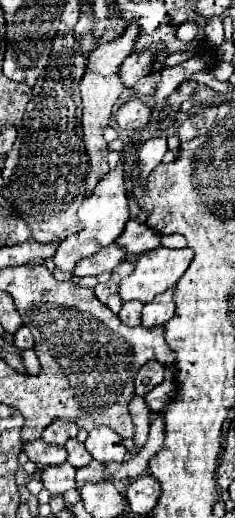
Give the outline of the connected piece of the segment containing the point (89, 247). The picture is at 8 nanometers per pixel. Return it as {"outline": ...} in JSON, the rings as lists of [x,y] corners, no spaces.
{"outline":[[[121,164],[115,170],[111,170],[109,174],[105,174],[105,178],[95,186],[93,194],[83,200],[77,216],[79,216],[83,228],[77,234],[65,238],[65,242],[59,244],[59,248],[53,256],[55,266],[61,272],[69,272],[69,274],[73,274],[79,260],[83,260],[87,256],[93,256],[101,248],[107,248],[109,244],[113,244],[121,236],[121,232],[123,232],[123,228],[129,220],[129,204],[127,204],[125,182],[123,182],[123,166]]]}

